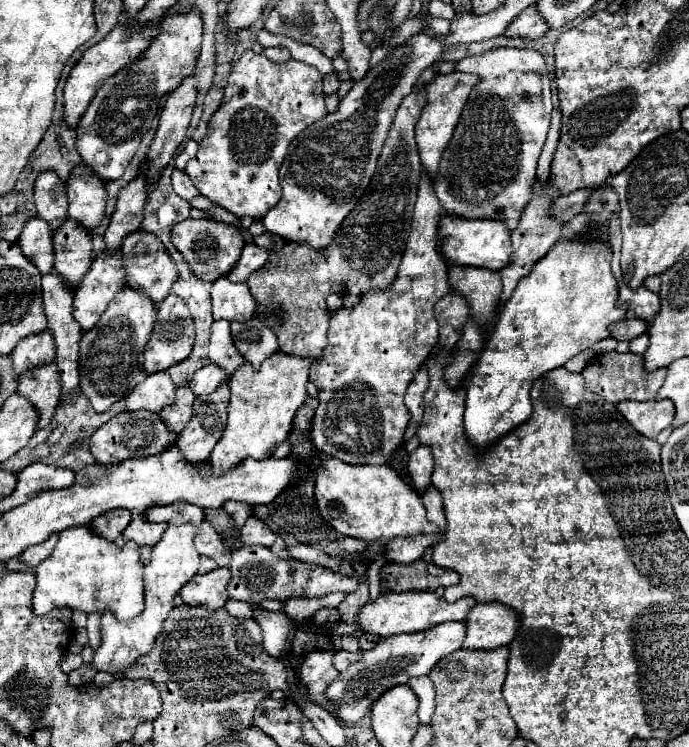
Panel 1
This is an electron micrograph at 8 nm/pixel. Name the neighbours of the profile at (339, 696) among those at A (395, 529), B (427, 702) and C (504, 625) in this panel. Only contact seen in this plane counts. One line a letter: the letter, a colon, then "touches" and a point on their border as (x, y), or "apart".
A: apart
B: touches (415, 676)
C: touches (466, 633)

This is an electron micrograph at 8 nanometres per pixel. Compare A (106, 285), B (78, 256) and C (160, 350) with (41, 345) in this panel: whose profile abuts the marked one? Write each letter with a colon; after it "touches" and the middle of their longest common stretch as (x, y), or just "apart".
A: apart
B: apart
C: apart

